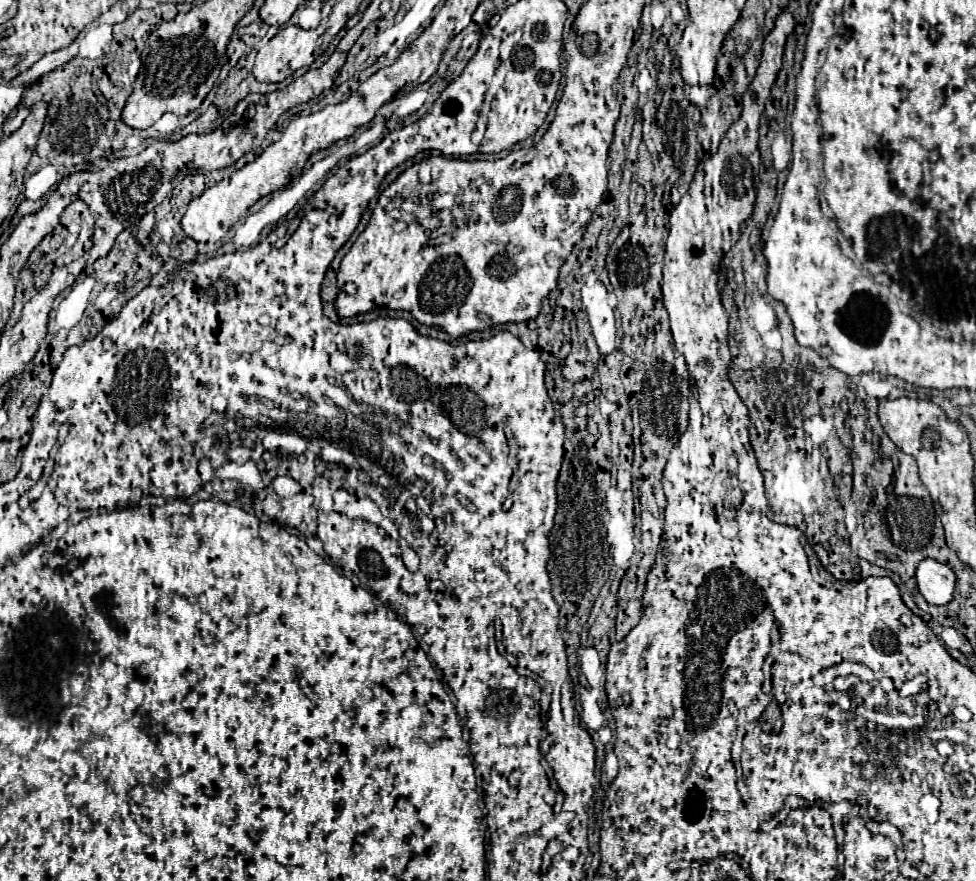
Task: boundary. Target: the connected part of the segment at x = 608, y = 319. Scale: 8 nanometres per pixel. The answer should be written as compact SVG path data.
M596 281L592 285L584 285L582 287L582 303L586 307L590 327L592 327L594 339L598 343L600 355L614 353L616 325L614 325L614 311L608 305L606 287L600 281Z

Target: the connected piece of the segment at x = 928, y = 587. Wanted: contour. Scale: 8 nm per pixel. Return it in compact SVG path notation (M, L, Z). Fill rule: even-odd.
M924 559L918 563L916 581L918 591L930 605L946 605L948 601L952 601L956 575L948 565L934 559Z

